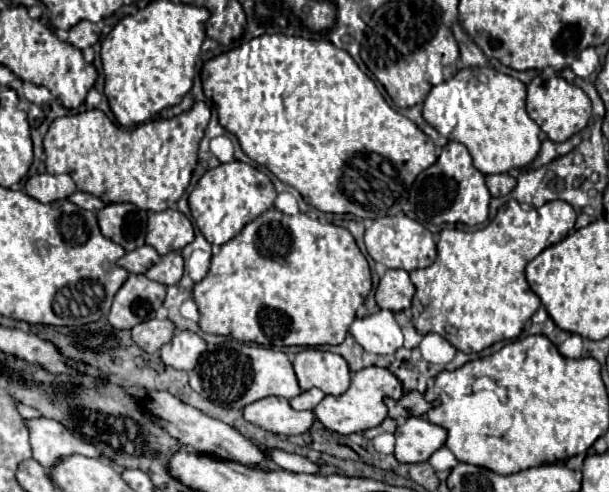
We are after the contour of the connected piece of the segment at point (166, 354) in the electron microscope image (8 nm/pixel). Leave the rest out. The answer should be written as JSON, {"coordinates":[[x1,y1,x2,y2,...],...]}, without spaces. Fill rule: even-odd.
{"coordinates":[[177,331,173,339,161,347,159,355,165,365,181,371,191,371,203,351,205,351,203,337,191,331]]}

